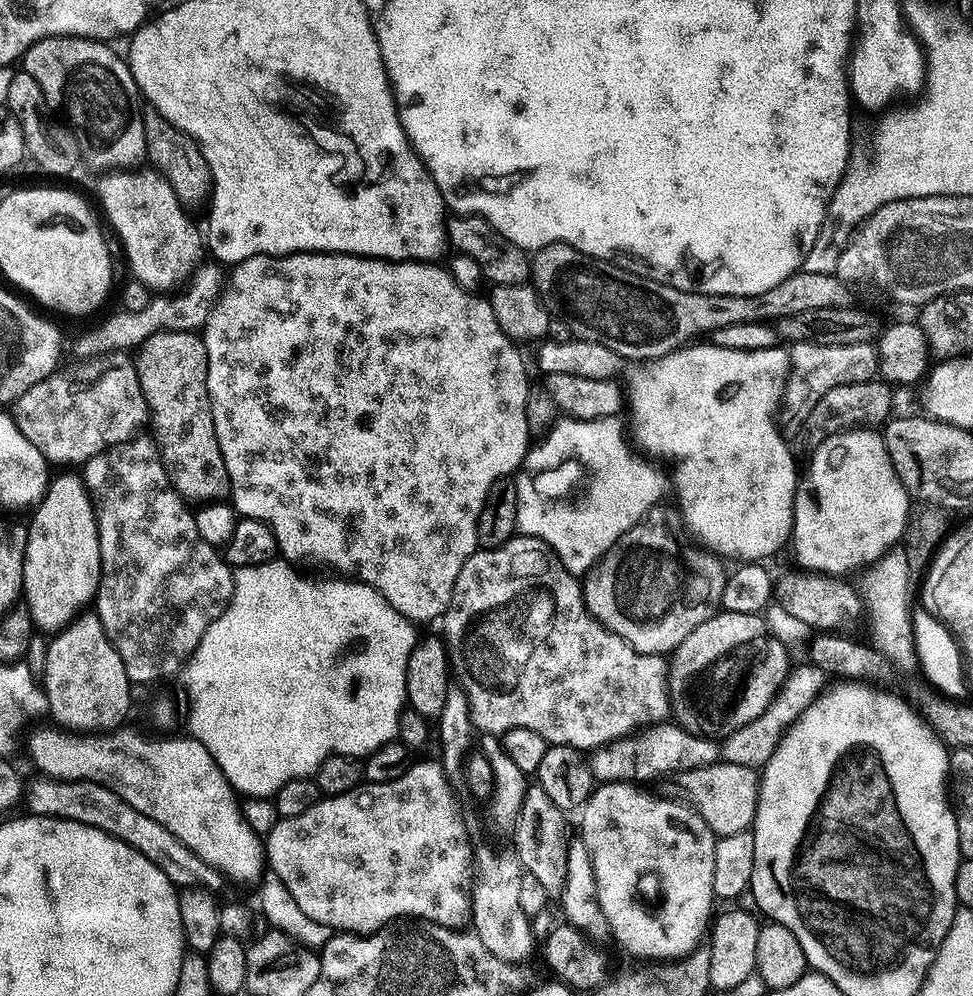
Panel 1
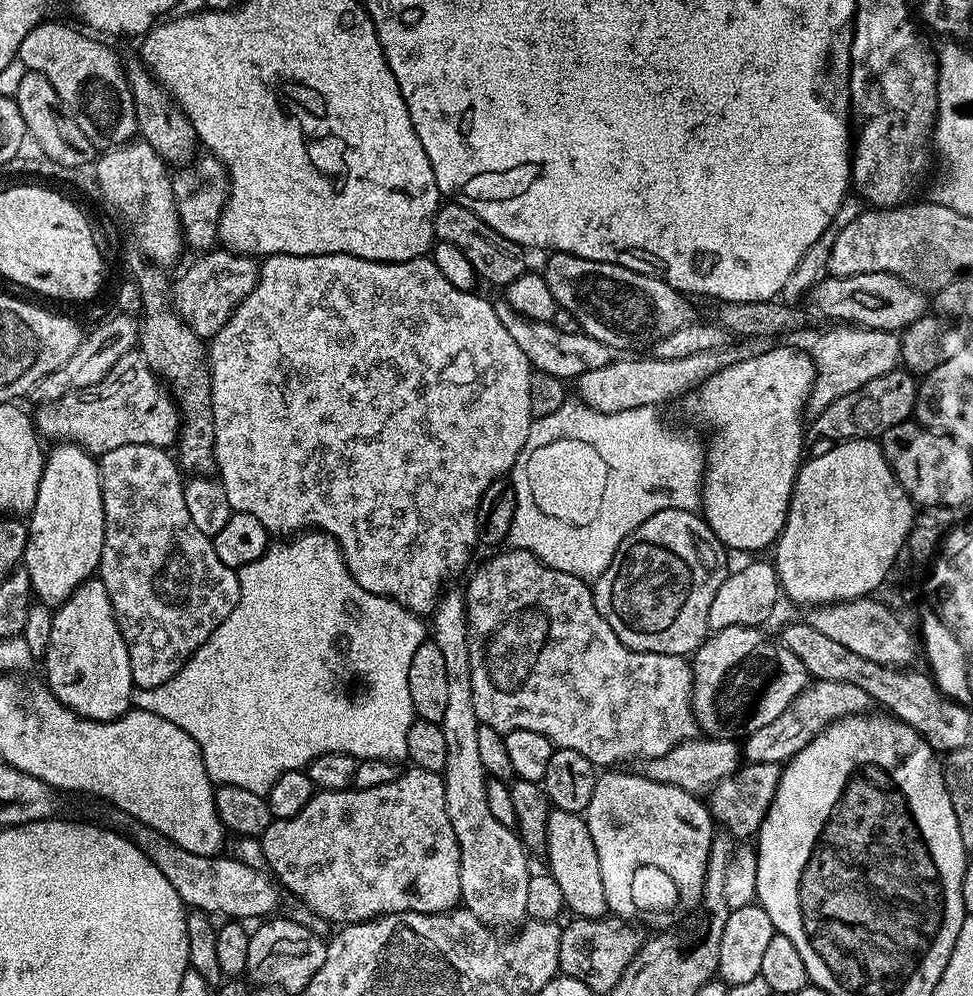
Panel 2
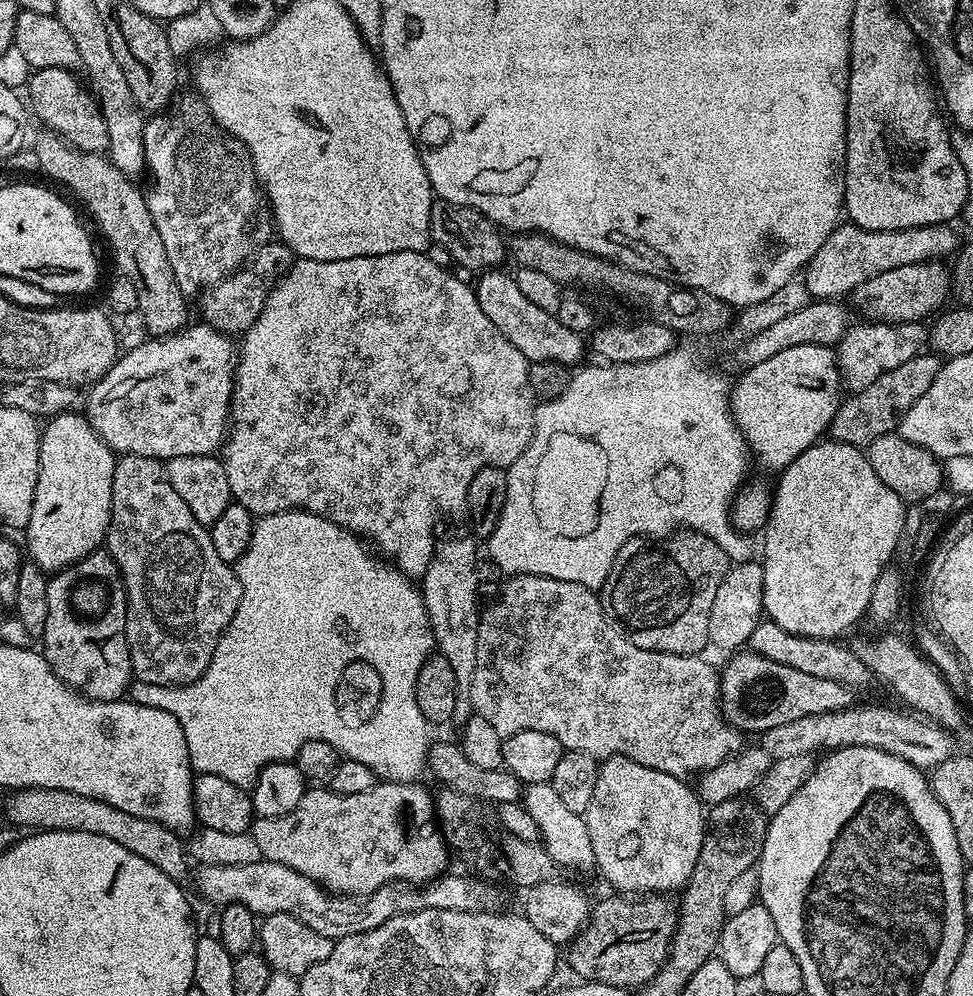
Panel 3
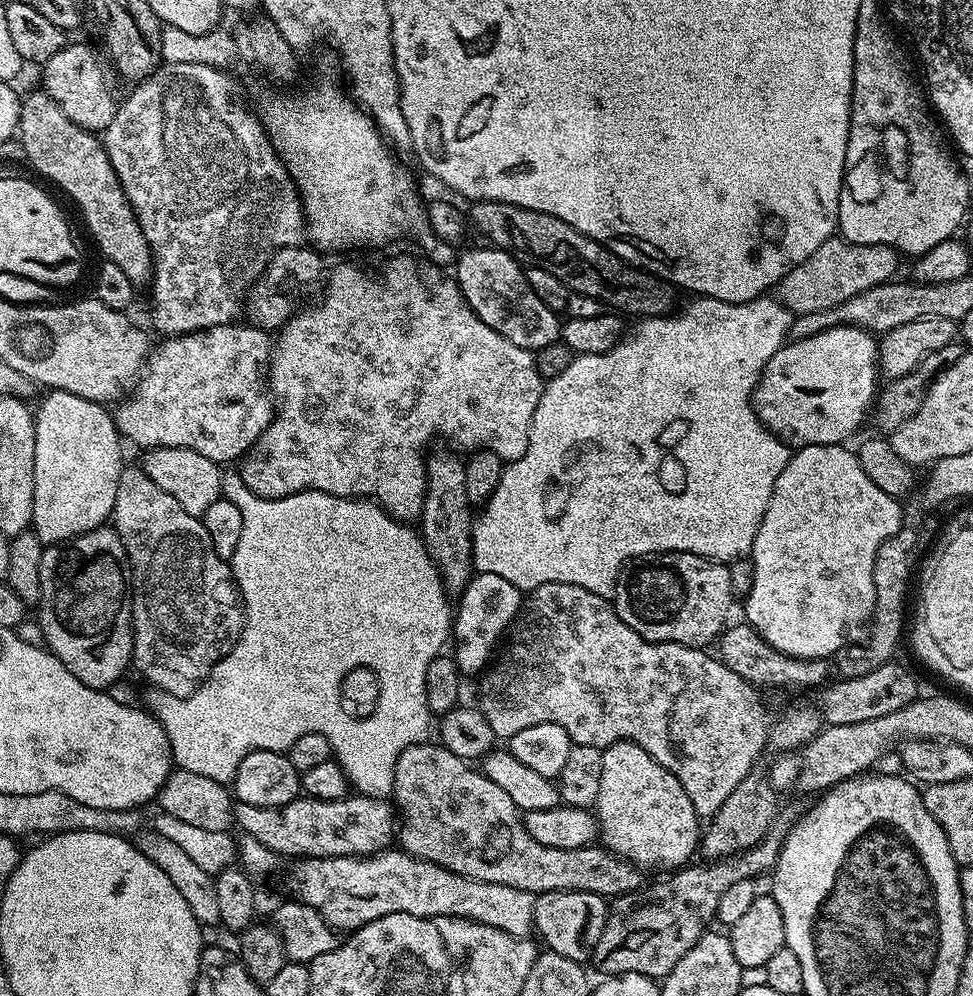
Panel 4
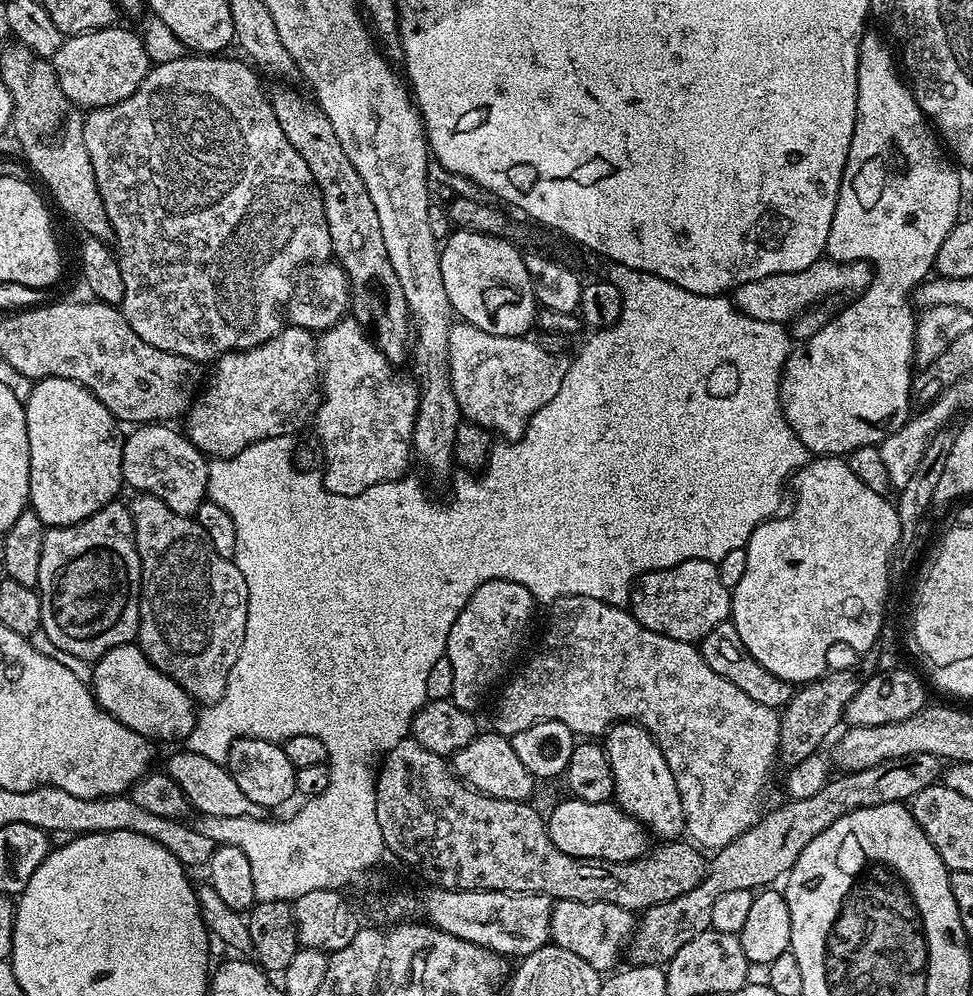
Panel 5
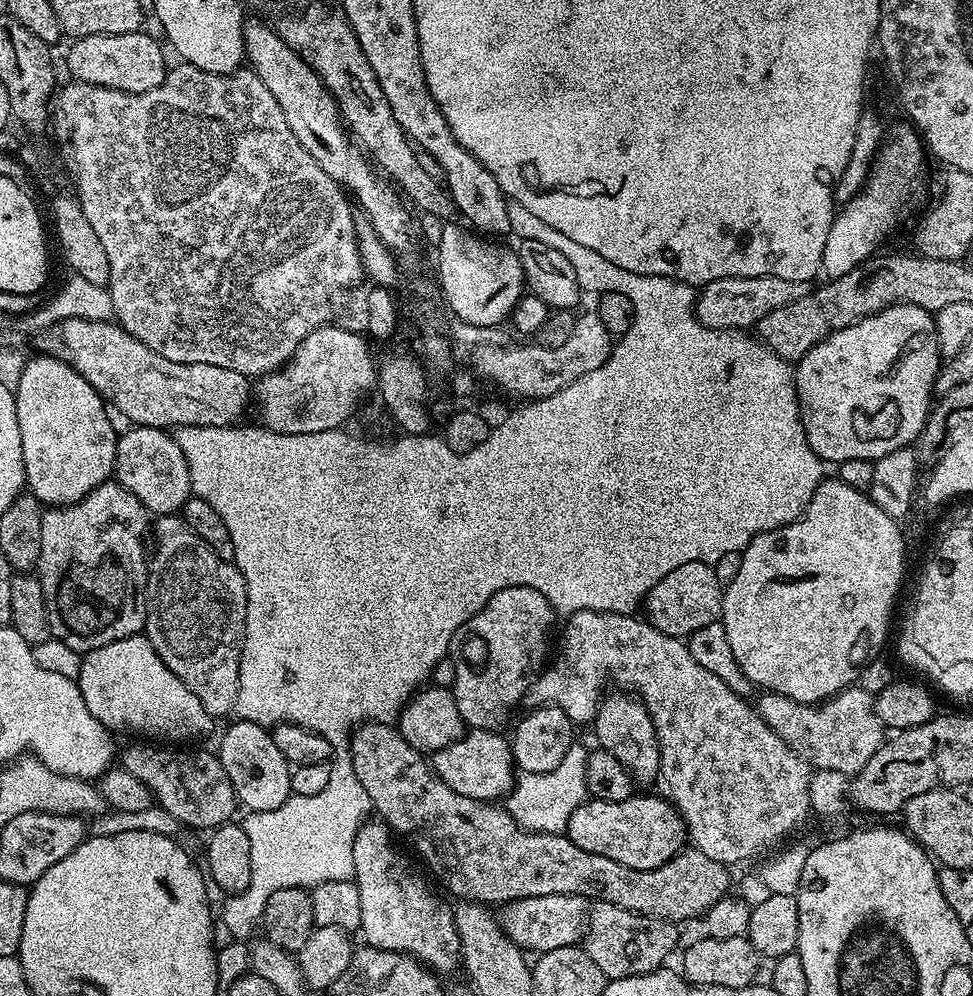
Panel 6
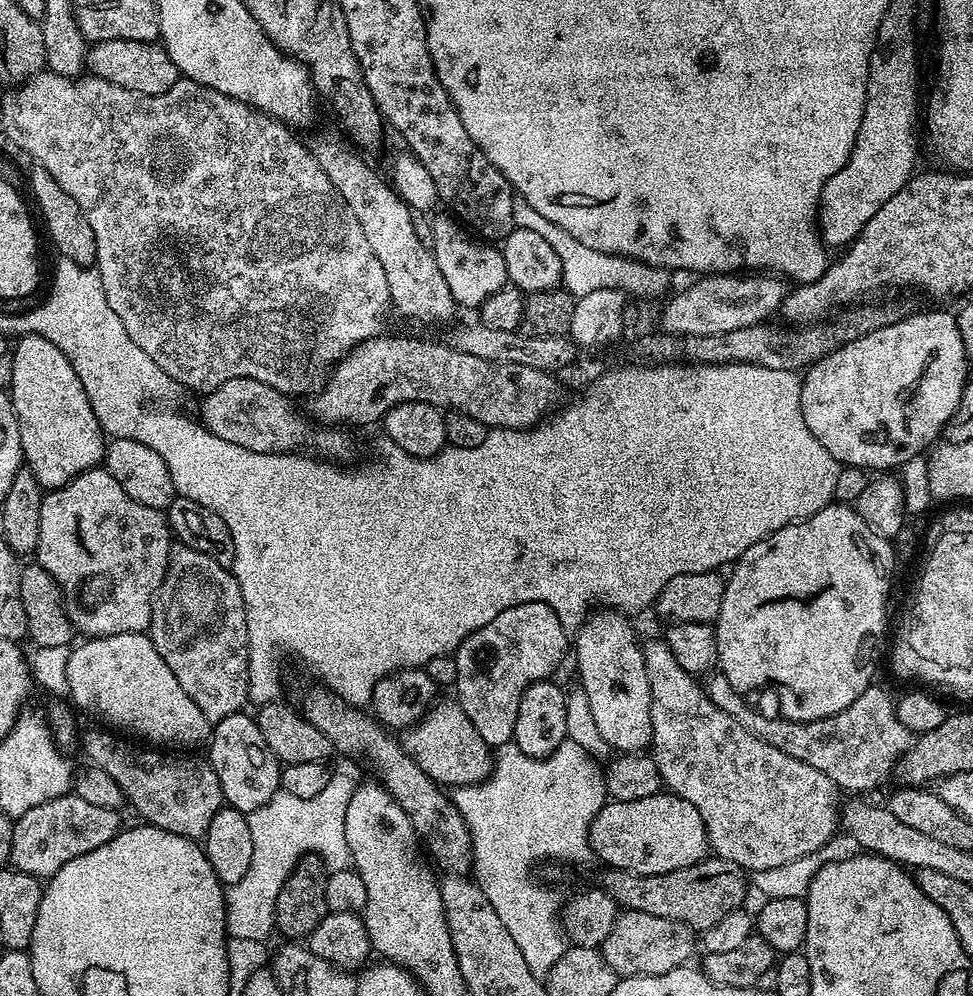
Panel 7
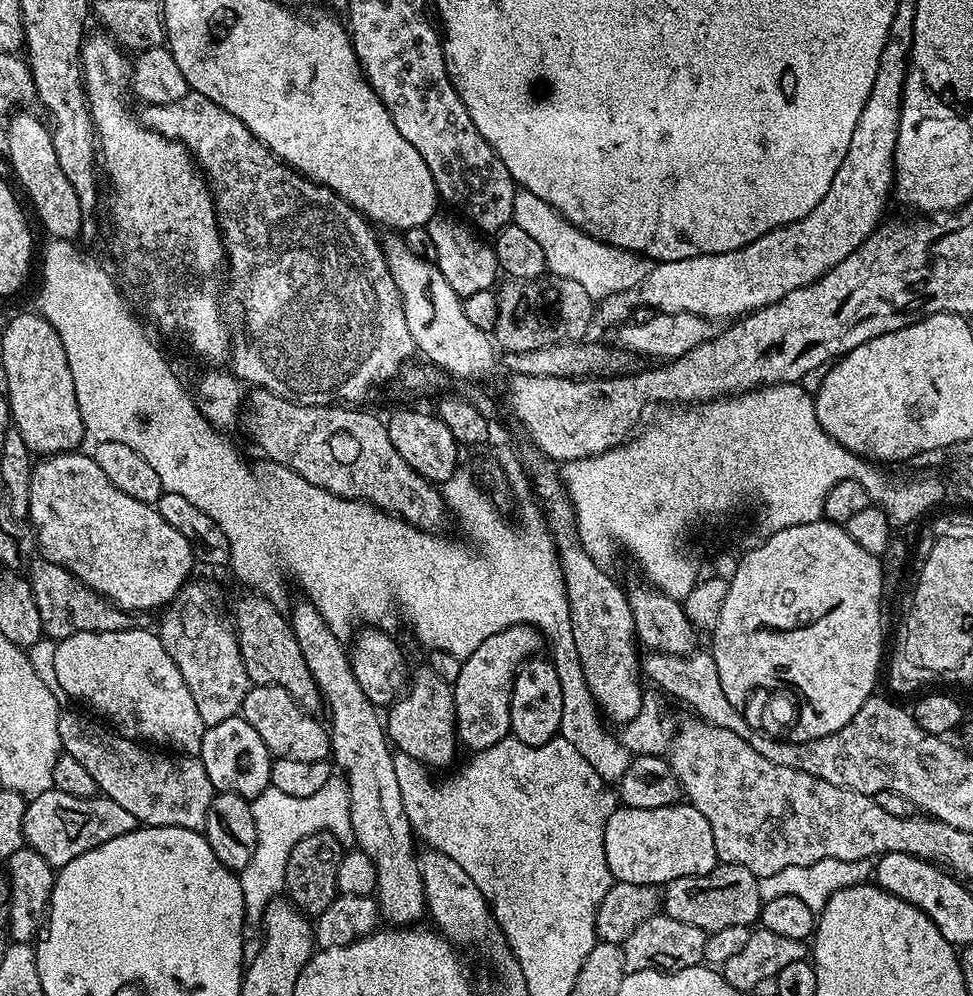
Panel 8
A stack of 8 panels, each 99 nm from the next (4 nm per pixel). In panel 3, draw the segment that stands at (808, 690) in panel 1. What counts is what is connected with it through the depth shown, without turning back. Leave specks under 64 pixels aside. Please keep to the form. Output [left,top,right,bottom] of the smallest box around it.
[759,704,954,770]

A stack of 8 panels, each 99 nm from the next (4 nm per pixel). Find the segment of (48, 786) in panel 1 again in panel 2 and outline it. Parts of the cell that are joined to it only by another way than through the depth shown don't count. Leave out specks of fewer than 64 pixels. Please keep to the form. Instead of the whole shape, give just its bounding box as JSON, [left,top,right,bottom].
[135,826,282,922]

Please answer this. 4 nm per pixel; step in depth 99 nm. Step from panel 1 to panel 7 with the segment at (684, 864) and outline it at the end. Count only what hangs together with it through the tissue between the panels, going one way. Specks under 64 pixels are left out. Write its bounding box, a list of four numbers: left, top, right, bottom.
[574,606,652,754]

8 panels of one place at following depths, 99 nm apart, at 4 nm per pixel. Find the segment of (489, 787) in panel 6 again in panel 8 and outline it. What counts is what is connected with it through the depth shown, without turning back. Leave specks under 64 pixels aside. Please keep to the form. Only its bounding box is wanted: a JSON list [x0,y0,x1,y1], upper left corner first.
[386,666,458,769]

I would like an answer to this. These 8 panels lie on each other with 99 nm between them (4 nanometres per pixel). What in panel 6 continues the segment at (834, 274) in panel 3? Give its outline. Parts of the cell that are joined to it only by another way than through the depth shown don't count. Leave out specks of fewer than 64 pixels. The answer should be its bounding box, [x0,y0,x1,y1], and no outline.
[696,276,809,330]

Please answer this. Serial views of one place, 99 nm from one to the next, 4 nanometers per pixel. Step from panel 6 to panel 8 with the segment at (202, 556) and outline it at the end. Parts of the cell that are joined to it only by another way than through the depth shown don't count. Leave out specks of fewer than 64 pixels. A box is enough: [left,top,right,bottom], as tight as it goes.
[158,579,250,726]

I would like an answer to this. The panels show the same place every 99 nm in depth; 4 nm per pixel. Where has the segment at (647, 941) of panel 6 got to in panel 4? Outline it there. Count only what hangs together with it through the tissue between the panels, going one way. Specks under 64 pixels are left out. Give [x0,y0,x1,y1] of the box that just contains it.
[533,891,610,962]

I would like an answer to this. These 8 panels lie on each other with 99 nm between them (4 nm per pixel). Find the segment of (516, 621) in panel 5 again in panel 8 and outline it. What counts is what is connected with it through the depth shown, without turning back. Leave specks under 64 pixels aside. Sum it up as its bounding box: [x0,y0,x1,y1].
[452,624,542,750]

